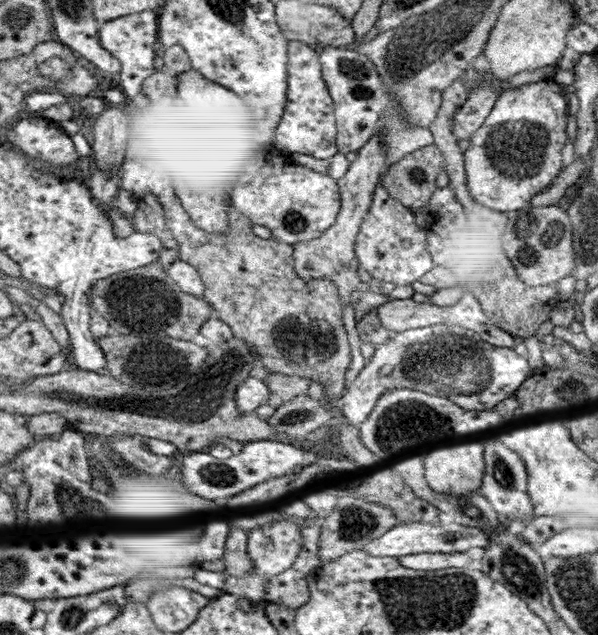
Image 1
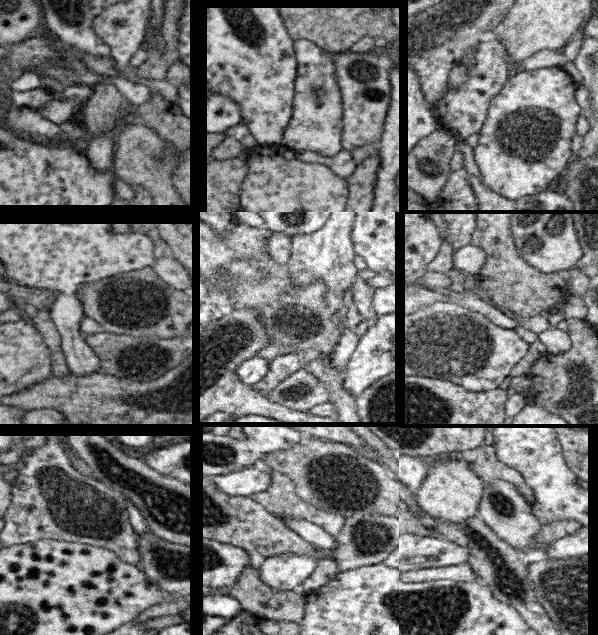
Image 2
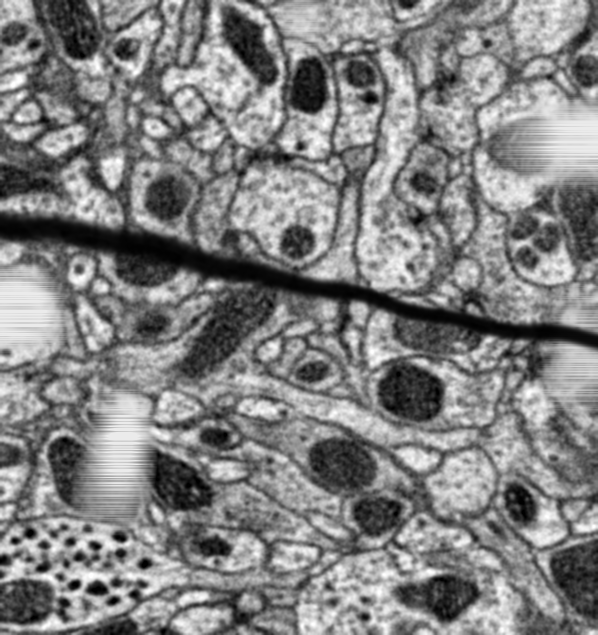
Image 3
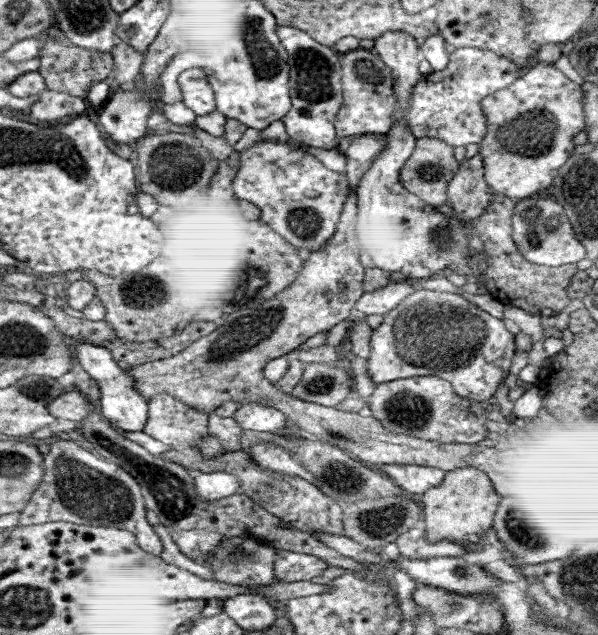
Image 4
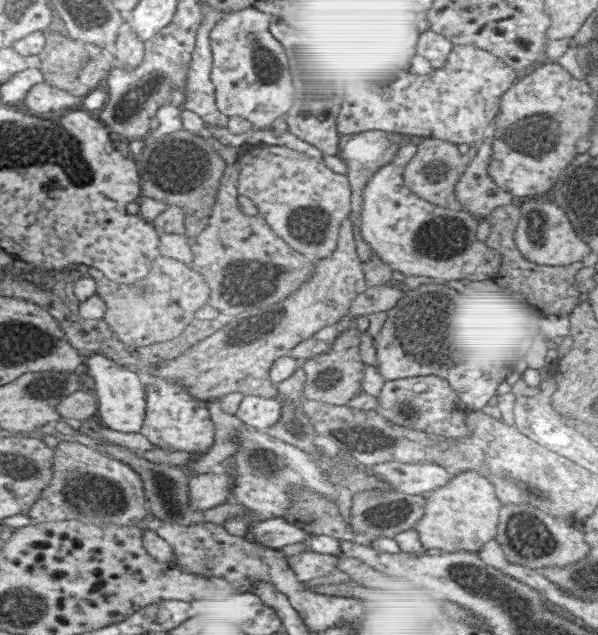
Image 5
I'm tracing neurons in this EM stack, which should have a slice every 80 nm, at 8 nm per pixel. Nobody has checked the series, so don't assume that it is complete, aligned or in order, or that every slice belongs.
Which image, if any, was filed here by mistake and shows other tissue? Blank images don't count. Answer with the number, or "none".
none

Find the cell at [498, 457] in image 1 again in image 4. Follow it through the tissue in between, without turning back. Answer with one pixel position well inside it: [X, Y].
[532, 536]

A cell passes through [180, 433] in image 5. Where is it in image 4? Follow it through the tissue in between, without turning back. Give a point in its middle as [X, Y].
[170, 422]

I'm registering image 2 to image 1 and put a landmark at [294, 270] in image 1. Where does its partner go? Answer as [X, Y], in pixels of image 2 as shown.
[287, 257]

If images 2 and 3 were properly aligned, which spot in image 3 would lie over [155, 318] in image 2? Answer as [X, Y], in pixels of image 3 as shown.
[168, 274]

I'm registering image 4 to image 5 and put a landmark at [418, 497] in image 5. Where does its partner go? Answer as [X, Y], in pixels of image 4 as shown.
[418, 497]

